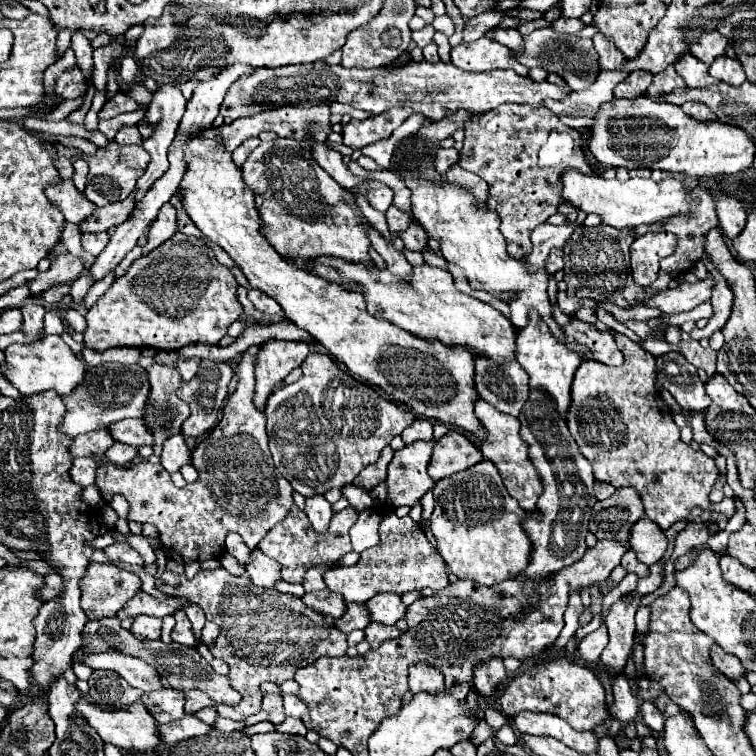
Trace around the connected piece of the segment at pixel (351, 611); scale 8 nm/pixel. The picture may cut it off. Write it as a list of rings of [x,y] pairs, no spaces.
[[[347,604],[345,614],[335,620],[335,628],[349,634],[353,630],[365,630],[369,622],[369,612],[363,604]]]

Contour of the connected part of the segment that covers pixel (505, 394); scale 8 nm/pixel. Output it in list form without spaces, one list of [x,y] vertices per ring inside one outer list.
[[[475,358],[475,384],[485,402],[511,416],[519,416],[529,396],[529,376],[515,360],[497,364],[489,358]]]

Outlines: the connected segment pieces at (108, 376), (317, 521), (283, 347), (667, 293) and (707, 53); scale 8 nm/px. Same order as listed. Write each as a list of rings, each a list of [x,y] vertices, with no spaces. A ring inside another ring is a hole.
[[[103,364],[87,368],[83,384],[65,396],[63,402],[67,406],[67,414],[59,428],[71,438],[97,428],[107,428],[109,424],[123,418],[143,418],[149,402],[149,372],[139,364]]]
[[[313,496],[313,498],[307,498],[305,514],[307,514],[313,530],[323,534],[325,530],[329,530],[329,524],[331,524],[331,518],[335,512],[331,508],[331,502],[325,500],[325,496]]]
[[[267,340],[259,344],[259,352],[255,358],[255,406],[265,408],[267,396],[283,382],[283,378],[309,354],[307,344],[285,344],[285,340]]]
[[[707,276],[705,280],[699,282],[683,282],[675,288],[667,288],[659,294],[655,294],[653,298],[649,298],[645,304],[647,306],[657,306],[663,314],[679,314],[679,312],[687,312],[693,310],[695,306],[699,306],[701,302],[711,298],[713,292],[713,276]]]
[[[717,30],[701,34],[701,38],[691,46],[691,52],[695,58],[703,60],[705,64],[711,64],[717,56],[723,56],[727,48],[727,38],[721,36]]]

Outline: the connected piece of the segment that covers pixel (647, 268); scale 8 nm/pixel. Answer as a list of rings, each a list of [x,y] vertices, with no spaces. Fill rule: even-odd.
[[[647,232],[631,244],[631,274],[635,282],[651,284],[651,266],[657,268],[659,260],[671,256],[677,248],[677,236],[671,232]],[[653,258],[653,260],[651,260]],[[657,262],[657,264],[655,264]]]

